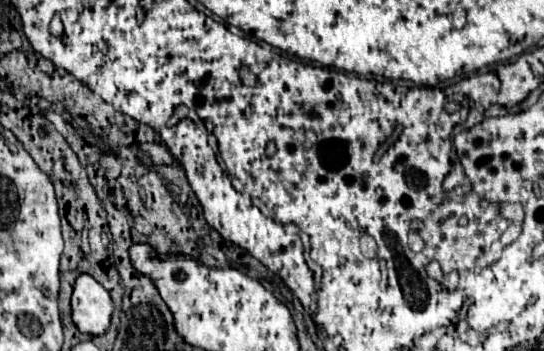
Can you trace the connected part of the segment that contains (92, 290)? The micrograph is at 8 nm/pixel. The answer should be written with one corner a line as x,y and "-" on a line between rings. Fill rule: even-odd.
81,273
73,285
73,323
81,333
101,335
111,321
113,303
109,293
87,273

